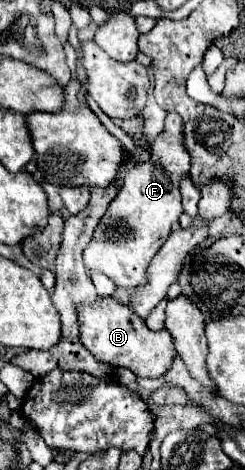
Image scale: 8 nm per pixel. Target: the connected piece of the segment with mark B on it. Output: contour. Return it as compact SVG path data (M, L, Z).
M112 296L96 298L90 306L78 308L80 322L80 342L98 358L98 362L110 364L112 368L128 368L140 378L158 378L168 368L176 354L168 330L152 332L142 318L138 318L130 308L116 302Z

